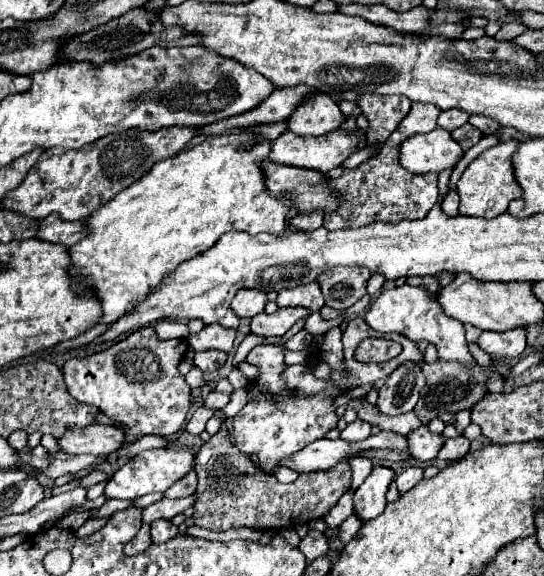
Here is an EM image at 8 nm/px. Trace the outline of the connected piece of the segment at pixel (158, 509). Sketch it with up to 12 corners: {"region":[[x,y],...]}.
{"region":[[196,496],[168,500],[144,508],[144,524],[174,518],[194,504]]}

